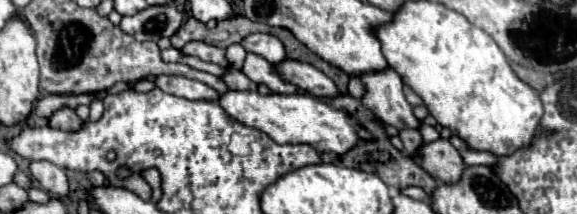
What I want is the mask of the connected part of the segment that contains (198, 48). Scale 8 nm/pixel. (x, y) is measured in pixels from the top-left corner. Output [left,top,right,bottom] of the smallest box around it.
[182,41,228,67]

